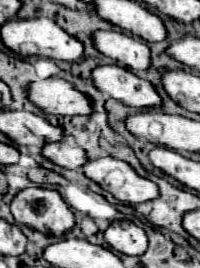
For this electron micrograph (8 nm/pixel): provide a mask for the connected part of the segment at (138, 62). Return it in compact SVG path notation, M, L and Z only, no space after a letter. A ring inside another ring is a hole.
M97 30L97 32L93 32L91 38L93 38L95 48L103 56L107 56L131 70L149 68L149 62L151 62L149 46L145 42L141 42L133 36L127 36L123 32L115 32L115 30Z

